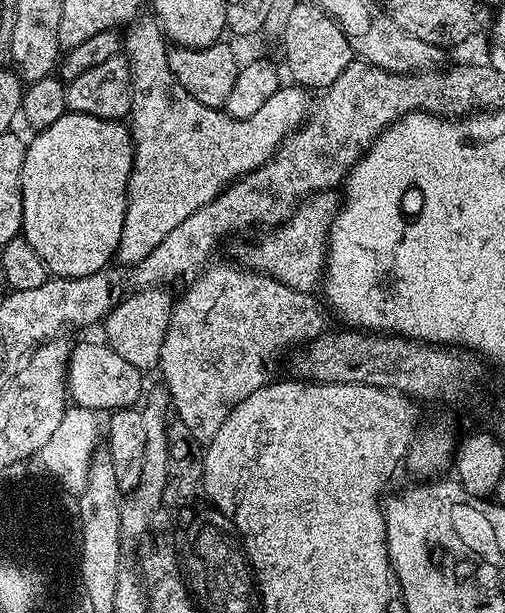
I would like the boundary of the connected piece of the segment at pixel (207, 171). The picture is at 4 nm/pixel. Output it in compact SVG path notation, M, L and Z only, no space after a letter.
M151 18L148 19L142 20L140 27L130 28L128 35L126 31L126 38L122 43L128 68L132 70L132 172L128 182L126 221L122 225L122 241L115 258L128 263L127 265L138 264L150 257L150 253L154 253L154 249L162 245L162 240L174 229L178 229L178 225L182 225L182 221L186 221L190 213L214 201L242 176L266 165L266 161L272 159L272 154L280 148L280 144L304 122L310 110L309 92L299 85L280 86L274 97L270 97L270 101L266 101L266 105L262 105L262 109L254 113L254 117L245 119L231 119L223 109L207 107L202 105L202 101L194 101L194 97L190 97L190 93L186 93L186 89L178 85L174 73L170 73L170 47L164 32Z

